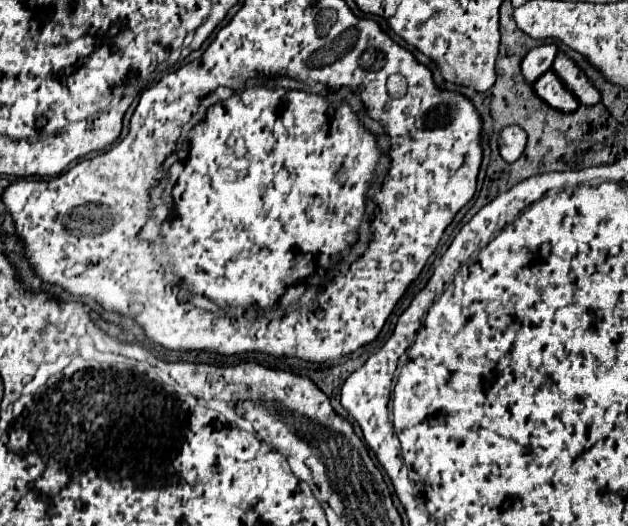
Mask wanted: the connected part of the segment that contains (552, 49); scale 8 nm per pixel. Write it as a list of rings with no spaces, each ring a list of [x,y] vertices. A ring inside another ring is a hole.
[[[540,45],[540,47],[534,47],[532,51],[528,51],[528,55],[522,61],[524,79],[528,83],[534,83],[542,73],[546,73],[552,67],[556,53],[558,53],[556,45]]]

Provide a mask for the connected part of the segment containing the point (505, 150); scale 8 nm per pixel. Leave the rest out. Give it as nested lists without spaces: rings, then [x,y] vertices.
[[[518,125],[506,127],[502,131],[502,135],[500,135],[500,155],[504,157],[504,161],[514,163],[524,153],[524,147],[526,147],[526,133]]]

